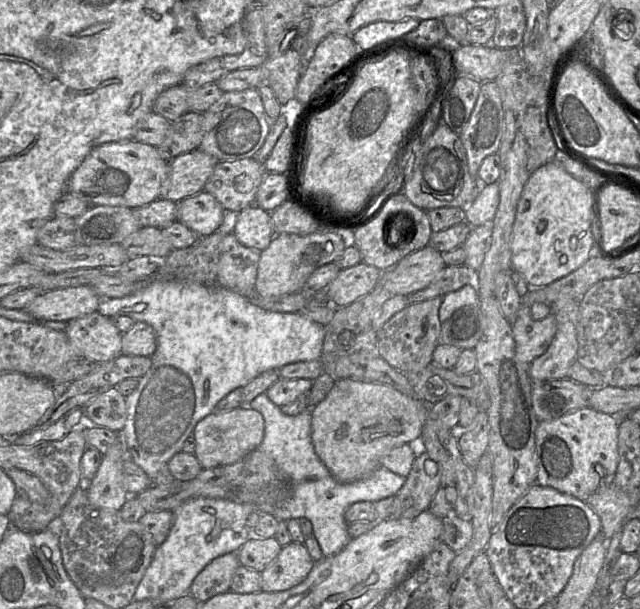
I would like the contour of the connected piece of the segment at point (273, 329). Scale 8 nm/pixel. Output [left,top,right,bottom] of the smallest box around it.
[97,278,325,486]

